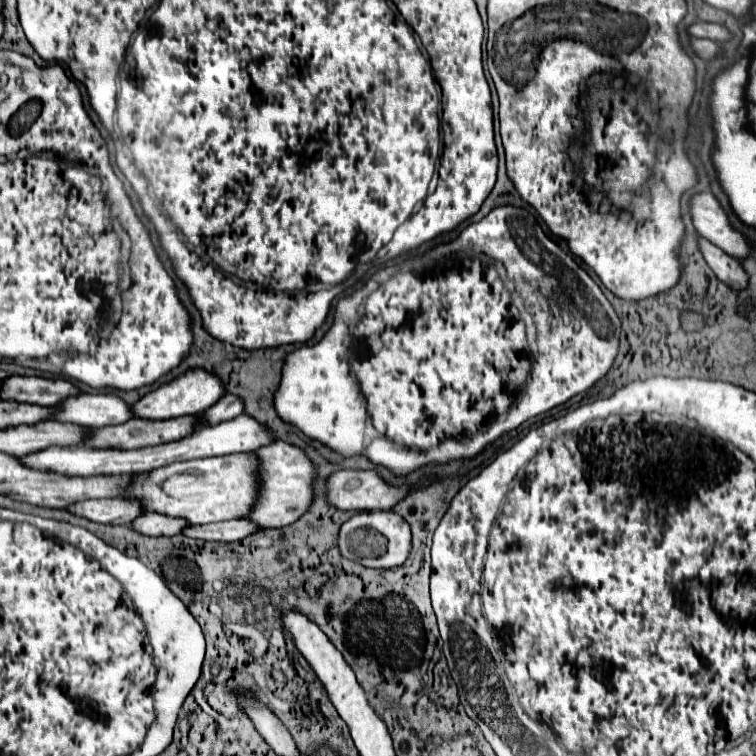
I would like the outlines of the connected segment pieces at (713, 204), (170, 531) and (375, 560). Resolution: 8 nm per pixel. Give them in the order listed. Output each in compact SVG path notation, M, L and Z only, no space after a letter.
M696 193L690 199L690 217L694 223L694 229L706 237L710 243L720 247L732 257L746 257L750 247L746 239L734 231L728 223L728 217L720 203L714 199L712 193Z
M144 513L140 515L140 519L134 519L134 523L130 523L128 527L148 537L158 537L158 535L172 537L172 535L178 535L184 527L188 527L188 523L184 519L166 517L160 513Z
M362 511L342 523L338 533L338 549L342 557L356 561L364 567L390 569L402 565L410 553L410 527L392 511Z

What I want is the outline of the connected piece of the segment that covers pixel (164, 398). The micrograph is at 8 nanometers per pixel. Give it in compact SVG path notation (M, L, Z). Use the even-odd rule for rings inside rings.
M196 369L196 371L184 373L182 377L174 379L172 383L162 385L160 389L148 393L144 399L140 399L136 405L132 405L130 411L138 419L166 421L166 419L176 419L176 417L184 417L184 415L198 415L200 411L214 405L222 395L224 395L222 383L218 379L214 379L214 375L206 373L204 369Z

